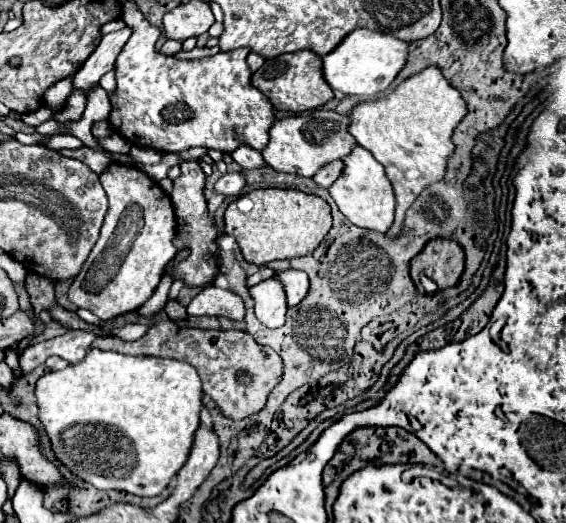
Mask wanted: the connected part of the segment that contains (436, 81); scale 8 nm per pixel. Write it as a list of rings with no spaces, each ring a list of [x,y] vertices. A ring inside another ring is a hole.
[[[427,66],[421,72],[399,82],[385,98],[359,102],[349,114],[349,134],[359,146],[367,148],[385,168],[389,182],[397,194],[395,222],[387,236],[395,238],[403,226],[405,210],[413,204],[423,188],[439,182],[445,174],[445,162],[453,152],[451,134],[465,116],[467,106],[461,94],[449,86],[437,66]]]

